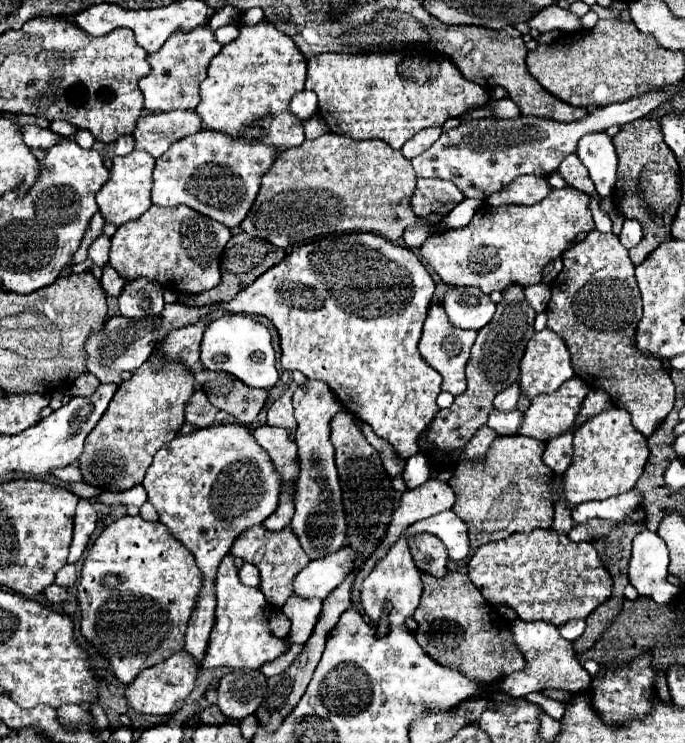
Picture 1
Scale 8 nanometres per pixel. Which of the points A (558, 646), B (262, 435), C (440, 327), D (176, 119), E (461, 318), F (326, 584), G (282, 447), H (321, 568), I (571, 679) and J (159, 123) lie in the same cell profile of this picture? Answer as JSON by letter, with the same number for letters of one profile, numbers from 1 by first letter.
{"A":1,"B":2,"C":3,"D":4,"E":5,"F":6,"G":2,"H":6,"I":1,"J":4}

